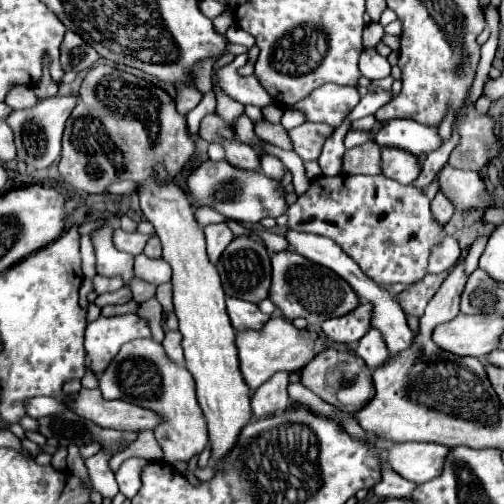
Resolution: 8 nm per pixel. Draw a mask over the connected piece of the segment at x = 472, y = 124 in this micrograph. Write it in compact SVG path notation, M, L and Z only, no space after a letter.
M469 107L465 121L459 127L461 141L449 157L449 165L455 169L481 171L489 157L499 153L499 141L493 131L493 119L489 115L475 115L475 109Z

